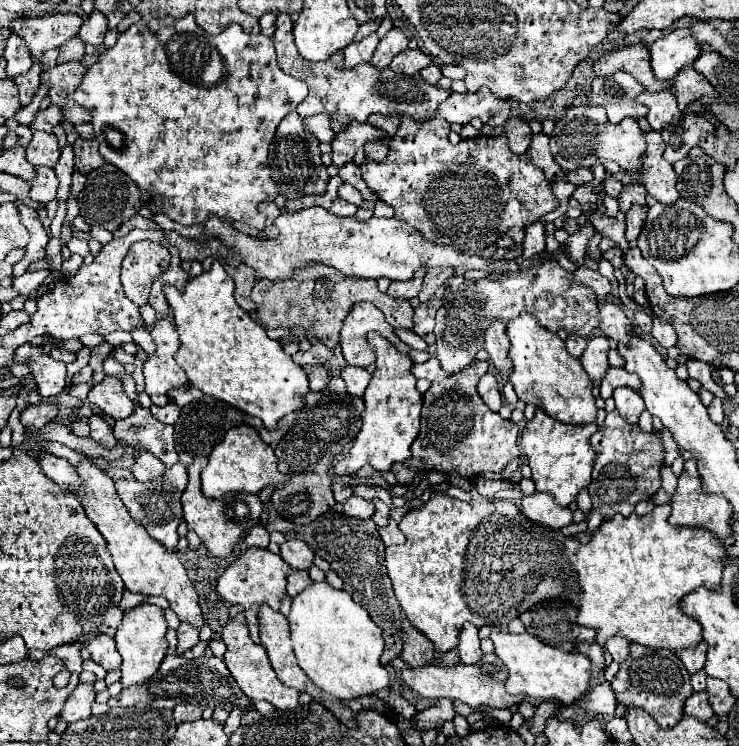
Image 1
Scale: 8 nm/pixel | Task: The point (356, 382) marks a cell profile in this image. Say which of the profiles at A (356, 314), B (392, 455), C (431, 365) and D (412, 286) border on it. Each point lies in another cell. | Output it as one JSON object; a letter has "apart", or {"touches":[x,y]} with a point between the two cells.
{"A":{"touches":[356,366]},"B":{"touches":[367,386]},"C":"apart","D":"apart"}

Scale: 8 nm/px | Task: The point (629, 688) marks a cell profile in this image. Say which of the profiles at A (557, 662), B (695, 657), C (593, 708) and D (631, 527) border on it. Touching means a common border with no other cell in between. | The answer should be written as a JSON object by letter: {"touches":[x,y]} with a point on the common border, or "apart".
{"A":"apart","B":{"touches":[682,663]},"C":{"touches":[614,693]},"D":{"touches":[652,648]}}

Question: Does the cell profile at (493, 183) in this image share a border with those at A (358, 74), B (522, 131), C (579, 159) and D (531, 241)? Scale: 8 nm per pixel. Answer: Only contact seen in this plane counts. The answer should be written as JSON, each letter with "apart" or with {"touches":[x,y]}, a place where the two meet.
{"A":{"touches":[415,119]},"B":{"touches":[510,145]},"C":"apart","D":{"touches":[524,230]}}

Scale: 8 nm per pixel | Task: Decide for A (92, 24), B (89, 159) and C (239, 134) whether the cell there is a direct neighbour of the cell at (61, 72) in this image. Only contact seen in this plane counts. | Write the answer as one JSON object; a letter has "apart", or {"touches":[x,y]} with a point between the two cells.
{"A":"apart","B":"apart","C":{"touches":[77,87]}}

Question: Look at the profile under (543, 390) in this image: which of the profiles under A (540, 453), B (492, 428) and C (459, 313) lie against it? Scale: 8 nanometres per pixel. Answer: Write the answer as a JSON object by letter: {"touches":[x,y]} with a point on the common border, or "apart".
{"A":{"touches":[561,420]},"B":"apart","C":{"touches":[537,320]}}

